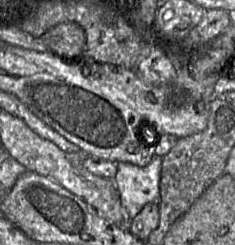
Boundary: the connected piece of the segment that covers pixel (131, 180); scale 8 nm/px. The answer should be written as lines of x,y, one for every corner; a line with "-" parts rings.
154,156
144,167
118,163
113,180
121,205
131,220
147,203
158,203
162,159
163,157

